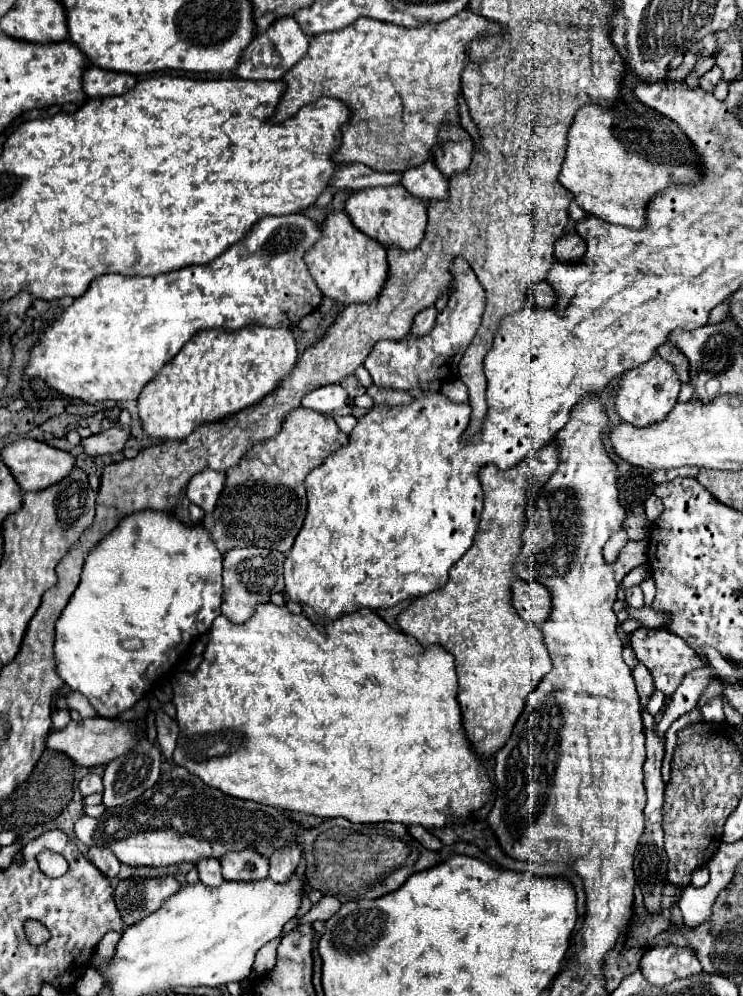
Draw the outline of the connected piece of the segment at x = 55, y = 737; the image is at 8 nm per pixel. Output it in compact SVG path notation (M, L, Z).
M93 717L93 719L81 719L79 723L69 721L67 727L49 731L47 749L67 755L81 767L95 767L95 765L107 765L115 757L127 753L135 745L137 741L135 737L137 737L137 731L131 723L119 723L119 721L103 719L103 717Z

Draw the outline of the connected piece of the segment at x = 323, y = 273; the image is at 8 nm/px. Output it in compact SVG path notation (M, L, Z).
M341 211L327 213L319 229L321 239L305 253L305 261L321 293L335 299L339 305L373 301L387 281L389 265L385 247L369 235L363 235L363 231L353 225L349 215Z

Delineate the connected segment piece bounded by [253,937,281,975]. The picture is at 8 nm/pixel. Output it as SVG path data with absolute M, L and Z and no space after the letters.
M281 937L279 939L273 939L271 943L267 943L257 955L255 955L255 963L253 963L253 971L257 975L263 975L267 971L271 971L275 967L275 955L277 955L277 945L279 945Z

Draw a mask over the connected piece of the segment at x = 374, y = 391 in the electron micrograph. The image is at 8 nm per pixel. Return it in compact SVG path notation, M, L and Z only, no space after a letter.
M367 387L367 393L373 397L375 405L395 405L397 401L409 403L413 397L407 391L383 391L383 387Z

